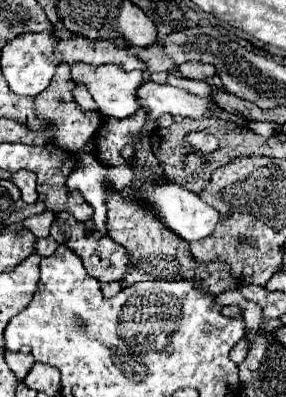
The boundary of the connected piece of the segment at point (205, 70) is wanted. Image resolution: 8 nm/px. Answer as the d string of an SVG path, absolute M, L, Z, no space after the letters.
M185 62L179 66L181 76L189 78L189 80L207 80L211 76L215 76L215 68L209 64L199 64L199 62Z

